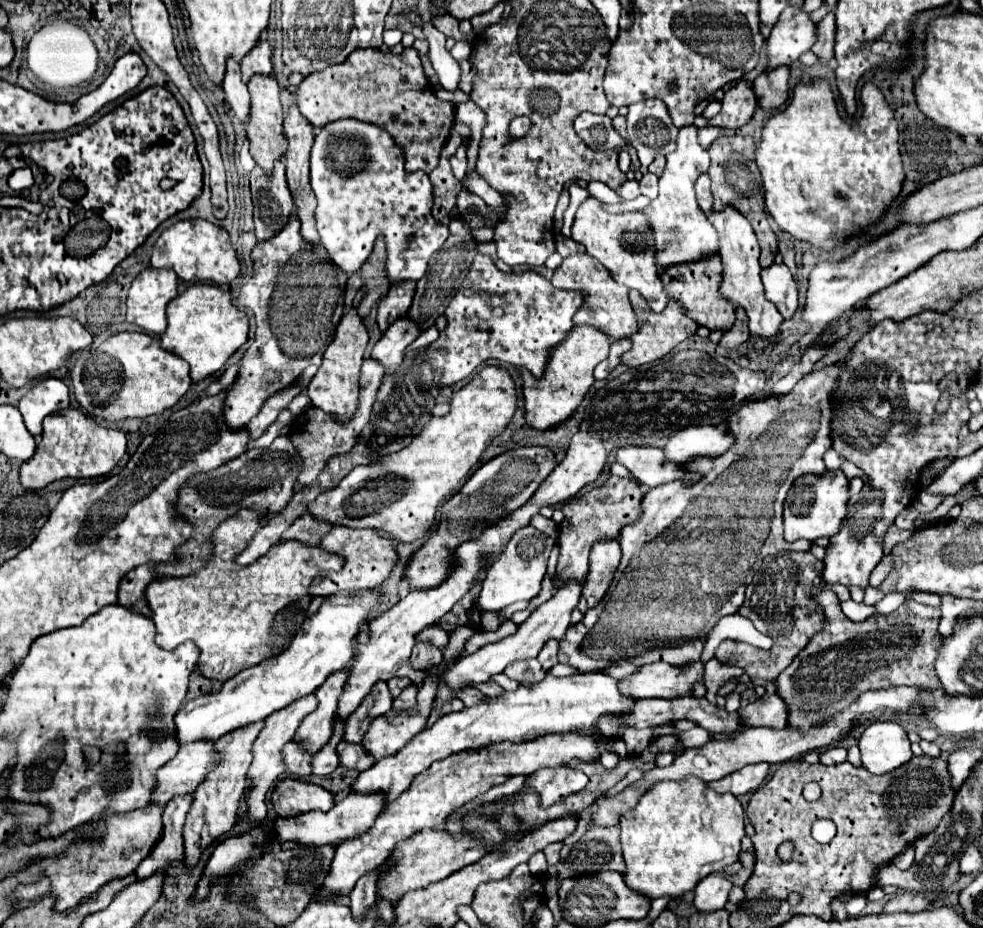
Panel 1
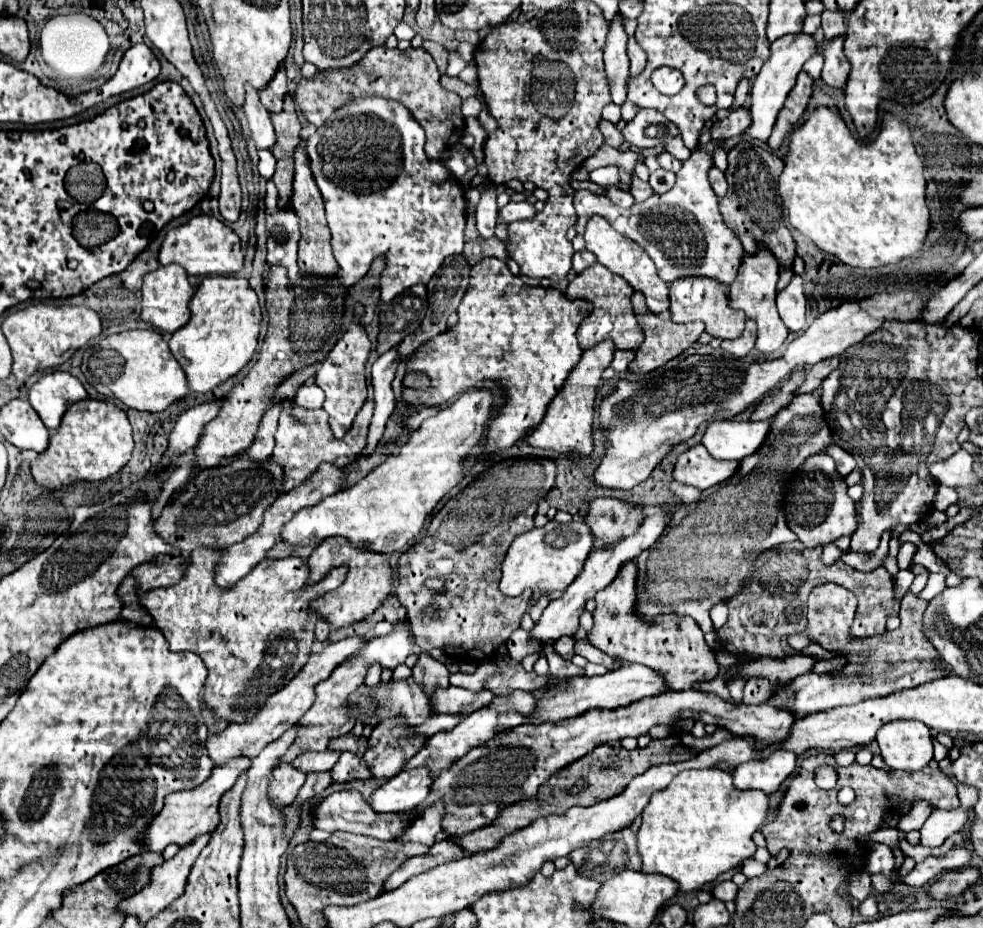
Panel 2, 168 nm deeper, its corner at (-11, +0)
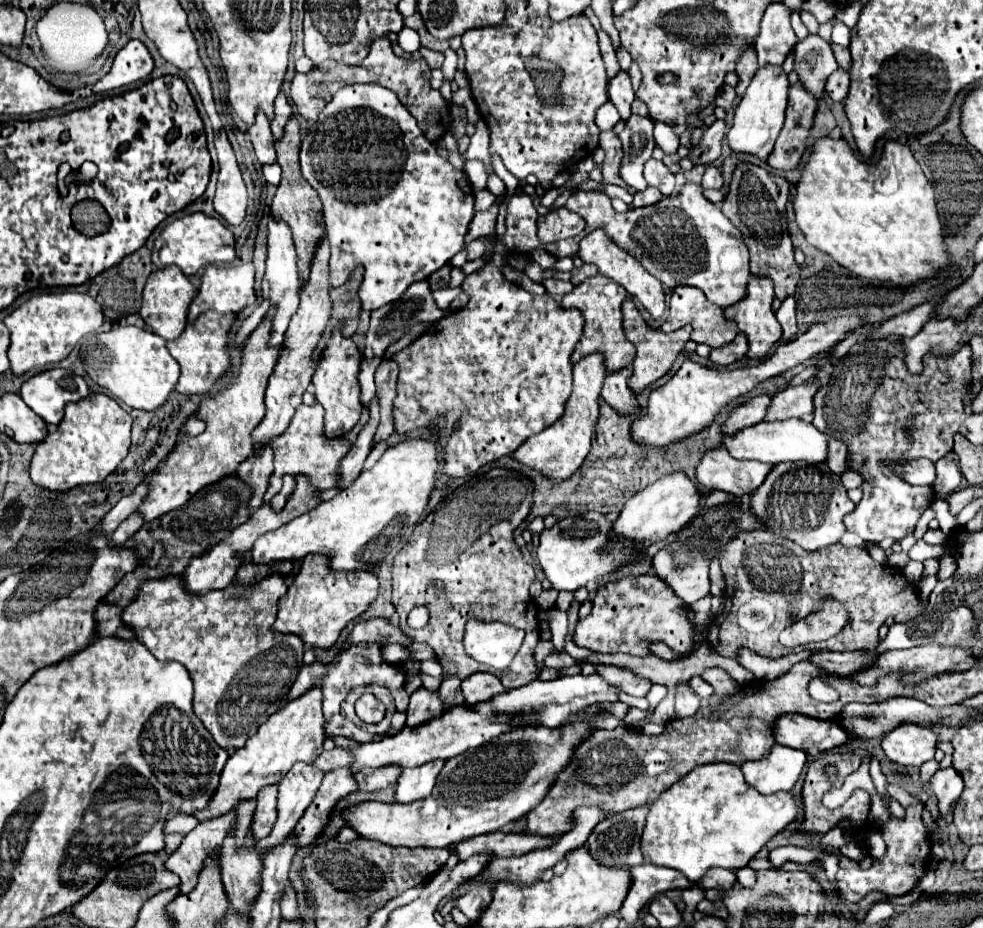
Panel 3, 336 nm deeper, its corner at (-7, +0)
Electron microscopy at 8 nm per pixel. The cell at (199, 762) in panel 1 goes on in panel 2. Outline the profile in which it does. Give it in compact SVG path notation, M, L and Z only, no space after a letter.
M348 637L348 639L336 641L336 643L324 643L320 649L316 649L310 655L308 663L304 665L304 669L288 685L284 685L280 691L270 695L268 701L254 713L252 719L246 719L244 723L230 723L224 731L214 733L206 739L206 749L208 749L210 759L216 765L222 765L230 759L240 759L240 757L254 759L260 753L260 749L264 745L268 745L268 741L278 739L288 727L292 727L304 715L304 711L308 711L308 707L312 707L312 703L316 699L314 687L322 679L326 679L336 665L340 665L344 659L348 659L348 655L354 655L356 647L360 647L360 643L366 643L366 639L364 637Z

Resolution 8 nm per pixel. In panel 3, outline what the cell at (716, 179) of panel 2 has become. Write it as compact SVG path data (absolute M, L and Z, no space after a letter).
M714 165L706 167L702 187L704 189L720 189L722 187L722 171L720 171L720 167L714 167Z

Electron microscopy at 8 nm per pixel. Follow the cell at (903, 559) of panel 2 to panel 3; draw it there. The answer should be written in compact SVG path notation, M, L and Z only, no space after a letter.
M923 539L918 540L908 552L910 560L924 562L927 559L940 559L944 554L941 545L929 545Z

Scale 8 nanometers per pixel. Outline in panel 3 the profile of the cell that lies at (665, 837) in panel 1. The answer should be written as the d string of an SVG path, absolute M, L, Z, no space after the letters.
M708 763L694 767L684 779L676 781L668 791L664 791L652 805L646 819L646 829L642 835L642 853L646 863L672 867L684 873L688 879L698 881L708 869L740 869L778 833L782 833L796 819L796 801L790 791L776 791L770 795L758 793L752 785L744 781L742 769L734 763Z

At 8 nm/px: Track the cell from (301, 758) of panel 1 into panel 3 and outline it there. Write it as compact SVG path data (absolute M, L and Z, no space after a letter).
M268 785L264 787L264 791L258 793L258 807L254 811L254 821L250 829L254 839L270 835L274 823L276 823L276 785Z

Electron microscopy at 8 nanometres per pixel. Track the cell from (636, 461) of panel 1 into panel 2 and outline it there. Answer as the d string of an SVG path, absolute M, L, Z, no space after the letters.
M694 445L678 455L672 469L672 479L702 491L728 479L736 467L736 461L716 461L708 455L708 451L704 451L702 445Z

